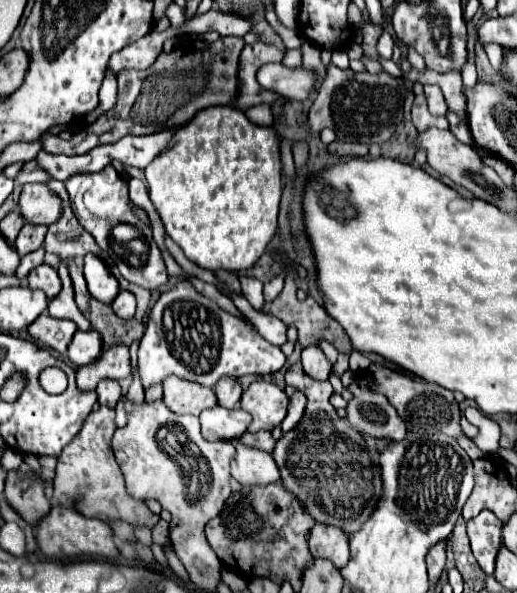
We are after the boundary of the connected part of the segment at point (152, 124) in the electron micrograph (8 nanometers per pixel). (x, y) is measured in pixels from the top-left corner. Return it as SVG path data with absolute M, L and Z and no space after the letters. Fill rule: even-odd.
M226 36L210 46L214 50L198 50L198 42L192 38L190 42L176 44L172 52L160 52L158 60L148 70L122 70L118 74L116 106L104 112L96 122L88 124L82 132L74 134L70 140L46 134L44 150L66 156L86 154L100 144L114 144L128 134L148 136L180 128L202 108L232 104L238 98L238 56L244 48L244 40Z

